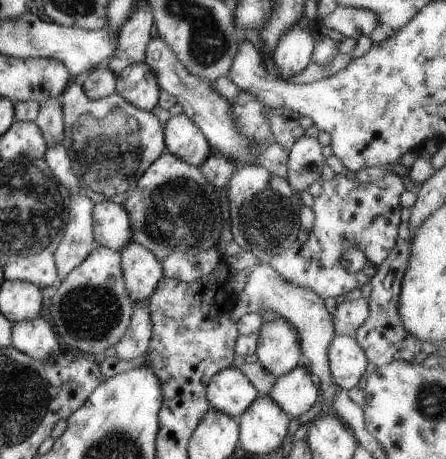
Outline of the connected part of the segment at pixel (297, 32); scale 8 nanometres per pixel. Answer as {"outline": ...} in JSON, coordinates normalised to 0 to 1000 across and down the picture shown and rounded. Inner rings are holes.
{"outline":[[[684,46],[657,52],[630,78],[610,120],[614,148],[628,159],[630,174],[646,176],[693,142],[706,96]]]}

